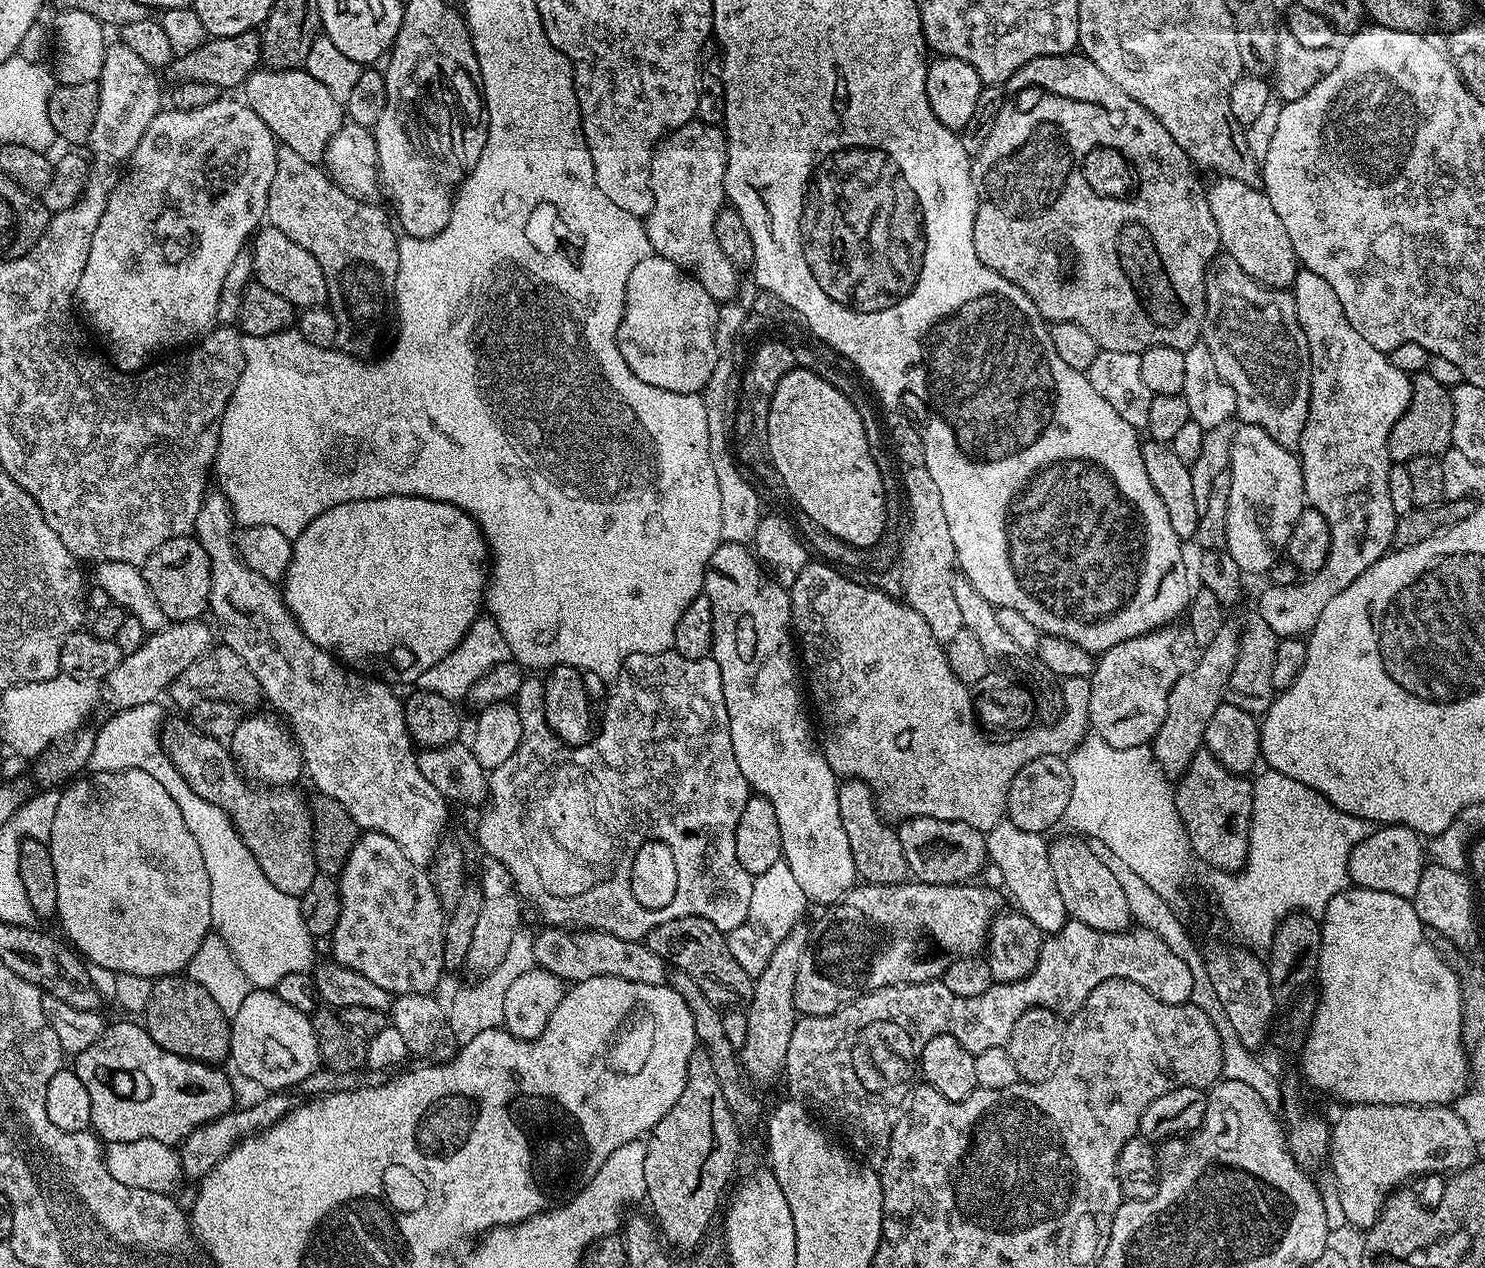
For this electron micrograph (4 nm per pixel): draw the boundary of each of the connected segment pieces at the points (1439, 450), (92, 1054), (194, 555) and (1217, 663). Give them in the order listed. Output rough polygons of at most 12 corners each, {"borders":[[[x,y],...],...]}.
{"borders":[[[1425,370],[1388,435],[1388,457],[1443,456],[1453,447],[1449,388]],[[109,1023],[74,1070],[90,1128],[176,1146],[233,1111],[219,1067]],[[195,535],[142,565],[170,622],[209,611],[210,558]],[[1225,619],[1170,690],[1150,745],[1169,777],[1204,748],[1241,625]]]}

